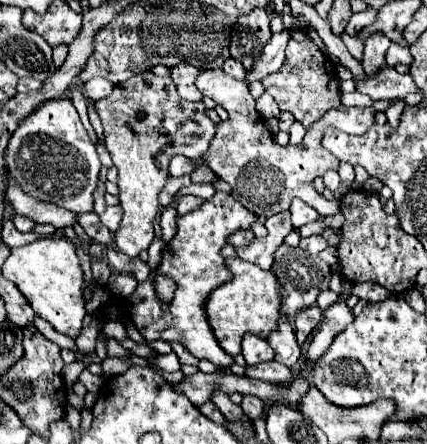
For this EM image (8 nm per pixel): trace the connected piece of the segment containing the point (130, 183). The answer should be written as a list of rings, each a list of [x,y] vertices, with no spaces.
[[[152,71],[138,73],[116,85],[112,95],[96,101],[94,107],[102,119],[106,149],[118,169],[120,207],[124,209],[114,241],[122,253],[138,257],[154,239],[154,217],[160,209],[158,193],[170,175],[170,159],[178,153],[202,159],[216,135],[216,127],[206,115],[204,103],[180,99],[174,81],[170,77],[156,77]]]

